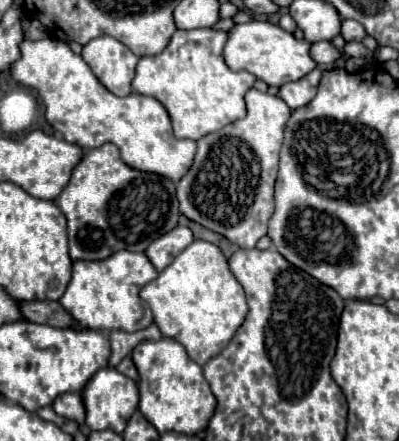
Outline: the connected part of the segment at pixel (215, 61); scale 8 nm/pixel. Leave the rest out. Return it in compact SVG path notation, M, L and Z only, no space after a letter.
M177 29L163 53L139 59L133 91L159 99L173 121L177 139L201 139L245 117L245 93L257 81L247 71L231 71L223 59L227 31Z

